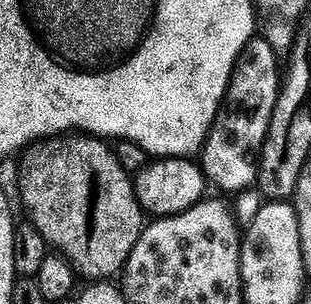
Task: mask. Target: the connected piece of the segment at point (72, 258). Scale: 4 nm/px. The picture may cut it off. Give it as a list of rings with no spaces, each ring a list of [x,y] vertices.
[[[54,136],[31,145],[34,147],[23,156],[18,166],[18,194],[26,209],[25,217],[47,247],[63,254],[86,280],[106,280],[117,275],[126,265],[126,257],[136,241],[134,210],[139,209],[139,204],[128,189],[127,180],[122,179],[122,166],[117,156],[106,147],[109,145],[101,137],[66,137],[70,136]]]

